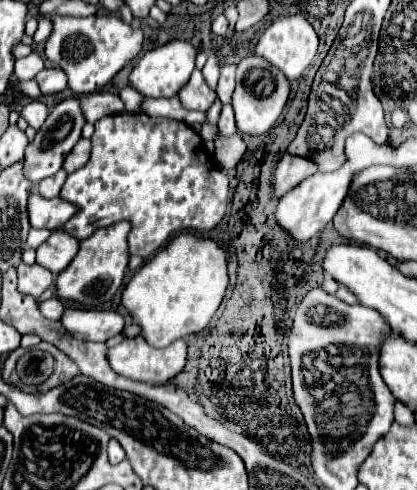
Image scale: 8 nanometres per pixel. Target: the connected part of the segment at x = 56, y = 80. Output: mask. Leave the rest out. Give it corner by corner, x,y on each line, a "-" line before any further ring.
43,69
35,75
35,81
39,83
41,95
53,95
67,89
65,73
61,73
61,69

